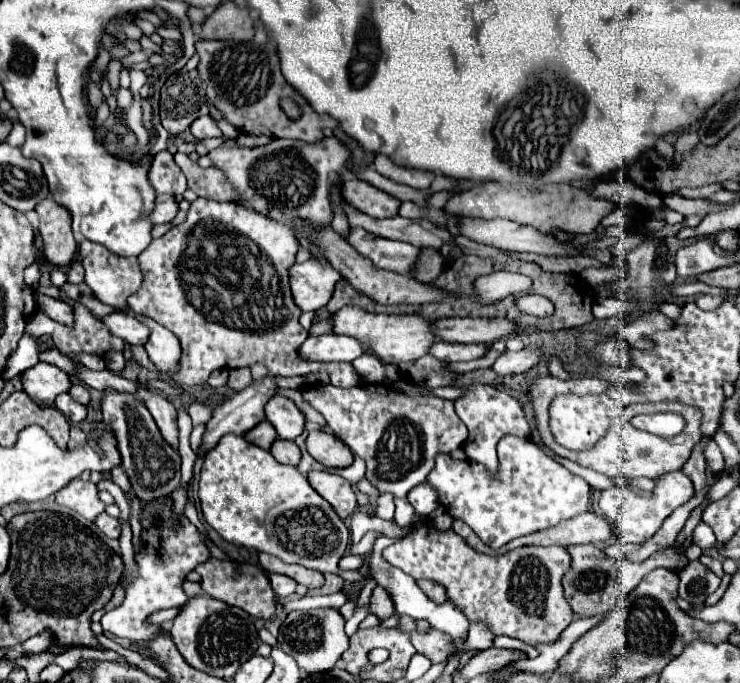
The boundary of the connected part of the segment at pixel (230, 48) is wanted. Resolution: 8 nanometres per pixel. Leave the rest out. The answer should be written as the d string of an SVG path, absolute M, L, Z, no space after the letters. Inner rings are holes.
M198 40L196 42L196 50L200 56L200 66L198 66L198 74L202 78L202 84L206 88L206 96L210 100L210 104L214 104L216 108L220 108L224 112L224 118L234 124L240 130L246 130L248 134L264 134L264 136L274 136L274 138L294 138L294 140L302 140L302 142L310 142L310 144L318 144L320 140L324 140L324 128L332 126L332 118L330 116L320 116L306 100L302 100L302 94L298 94L282 76L280 72L280 58L276 52L276 46L272 44L254 44L254 42L232 42L232 40ZM280 98L294 98L300 108L302 108L302 116L298 120L290 120L282 108L280 108Z

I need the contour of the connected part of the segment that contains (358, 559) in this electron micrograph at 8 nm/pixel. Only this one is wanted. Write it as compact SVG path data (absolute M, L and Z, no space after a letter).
M345 555L340 559L338 566L342 570L355 570L364 565L363 555Z

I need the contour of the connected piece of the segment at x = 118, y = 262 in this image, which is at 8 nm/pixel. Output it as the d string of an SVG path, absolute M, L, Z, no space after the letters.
M82 240L78 246L78 256L82 260L82 266L86 270L86 284L92 288L96 298L104 304L112 304L114 308L122 310L126 306L126 300L130 294L134 294L140 288L140 270L136 258L120 258L118 254L112 254L106 250L106 246L98 246L94 242Z

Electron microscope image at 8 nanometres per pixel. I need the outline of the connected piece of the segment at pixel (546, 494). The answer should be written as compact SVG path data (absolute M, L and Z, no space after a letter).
M504 436L498 442L498 462L498 472L492 474L478 462L438 454L436 466L426 478L426 484L436 490L440 506L452 518L466 522L484 544L500 548L518 536L556 526L556 522L588 510L590 484L548 458L532 440Z

